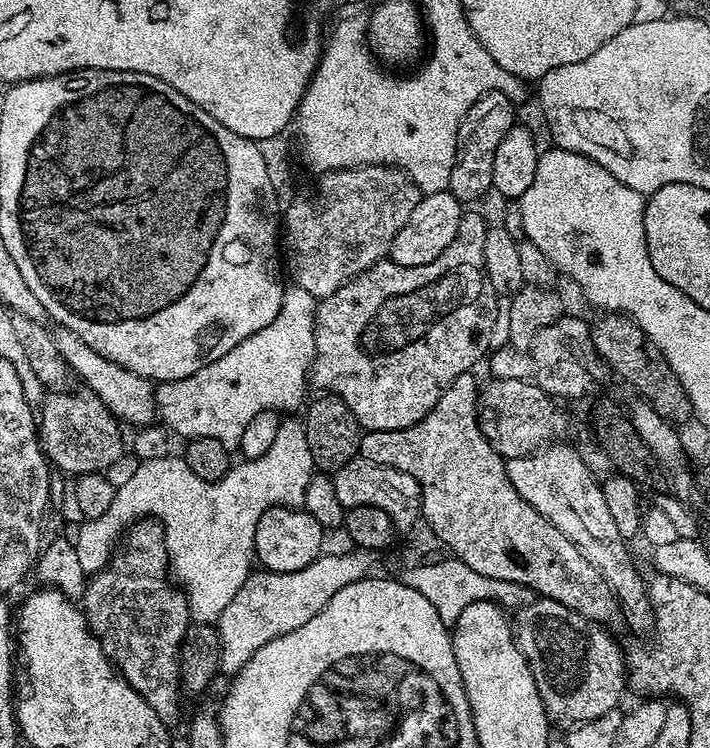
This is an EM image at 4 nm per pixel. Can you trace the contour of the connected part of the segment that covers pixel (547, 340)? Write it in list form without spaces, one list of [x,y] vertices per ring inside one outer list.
[[[565,314],[553,325],[538,330],[532,342],[530,355],[532,368],[536,371],[534,383],[548,396],[561,401],[576,400],[579,396],[586,395],[595,384],[606,383],[610,377],[608,365],[601,360],[593,360],[595,354],[590,324],[576,316]]]

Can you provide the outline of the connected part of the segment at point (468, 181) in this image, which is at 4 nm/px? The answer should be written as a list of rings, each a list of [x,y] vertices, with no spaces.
[[[487,92],[466,110],[466,116],[458,128],[458,142],[454,170],[451,171],[449,192],[462,204],[470,200],[480,202],[493,191],[494,153],[498,150],[498,142],[506,138],[506,134],[514,127],[512,120],[516,112],[512,109],[513,97],[507,92]]]

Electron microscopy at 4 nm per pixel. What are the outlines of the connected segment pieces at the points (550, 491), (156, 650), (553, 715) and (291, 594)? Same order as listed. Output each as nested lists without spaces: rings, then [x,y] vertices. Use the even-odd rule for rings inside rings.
[[[560,442],[560,454],[552,452],[547,446],[538,451],[538,458],[519,456],[507,461],[508,477],[518,490],[518,494],[538,514],[545,516],[570,542],[578,546],[578,550],[598,570],[598,574],[610,586],[616,595],[616,603],[622,609],[622,620],[632,628],[653,627],[652,604],[648,601],[648,587],[645,579],[640,578],[636,564],[628,553],[629,541],[618,532],[617,523],[610,514],[610,506],[606,506],[601,481],[592,477],[584,460],[571,448],[568,442]]]
[[[137,519],[131,527],[123,533],[122,536],[122,546],[124,544],[124,549],[117,551],[115,555],[112,556],[110,561],[110,567],[107,570],[99,571],[95,573],[87,581],[86,587],[84,589],[84,598],[82,601],[82,611],[86,619],[88,619],[88,629],[94,633],[96,639],[100,641],[100,648],[106,654],[106,658],[110,663],[115,664],[116,671],[121,678],[126,681],[131,688],[140,697],[147,702],[150,707],[155,710],[158,714],[158,718],[165,722],[171,722],[171,720],[176,720],[180,716],[180,704],[176,699],[179,696],[182,696],[182,687],[181,687],[181,671],[182,671],[182,660],[180,654],[180,639],[184,635],[189,635],[190,629],[188,630],[188,624],[190,625],[190,615],[188,608],[188,598],[179,587],[173,586],[171,588],[168,585],[168,580],[164,577],[165,574],[169,571],[169,561],[168,561],[168,552],[167,546],[164,540],[164,527],[161,523],[157,522],[155,519]]]
[[[543,598],[516,610],[510,623],[518,650],[522,650],[530,666],[534,686],[538,686],[544,713],[553,725],[561,724],[561,729],[564,730],[575,728],[577,724],[602,718],[602,714],[617,711],[621,707],[620,699],[626,693],[626,656],[623,651],[620,653],[620,648],[616,645],[615,638],[607,632],[607,627],[588,620],[558,602]]]
[[[351,550],[341,556],[321,554],[310,566],[293,572],[270,572],[256,570],[248,581],[234,595],[230,604],[222,610],[218,619],[220,635],[220,669],[221,673],[235,674],[266,642],[310,622],[342,586],[358,582],[369,575],[372,568],[373,553],[363,550]]]

